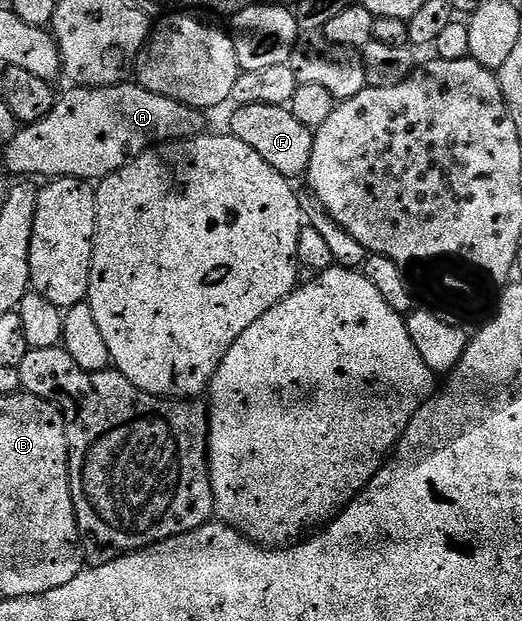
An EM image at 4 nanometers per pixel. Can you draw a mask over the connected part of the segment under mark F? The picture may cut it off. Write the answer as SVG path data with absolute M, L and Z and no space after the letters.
M251 104L238 106L233 112L227 127L232 137L260 153L261 158L288 181L293 182L295 178L302 179L306 175L313 152L314 131L298 123L287 106Z

